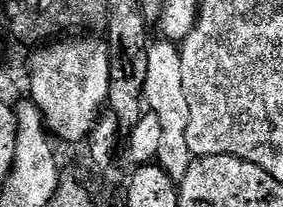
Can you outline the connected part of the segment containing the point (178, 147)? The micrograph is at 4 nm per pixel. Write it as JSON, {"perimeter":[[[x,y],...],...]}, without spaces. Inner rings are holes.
{"perimeter":[[[153,41],[148,47],[148,73],[144,99],[147,109],[160,118],[160,128],[163,129],[157,163],[168,172],[171,179],[179,182],[187,175],[194,159],[187,142],[191,109],[188,105],[187,93],[184,91],[181,49],[173,42],[159,41],[156,43]]]}

